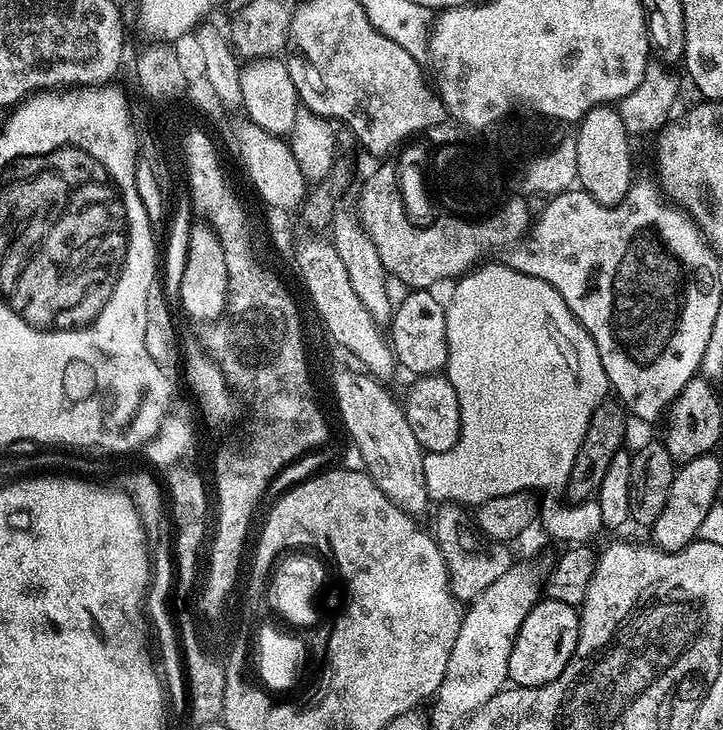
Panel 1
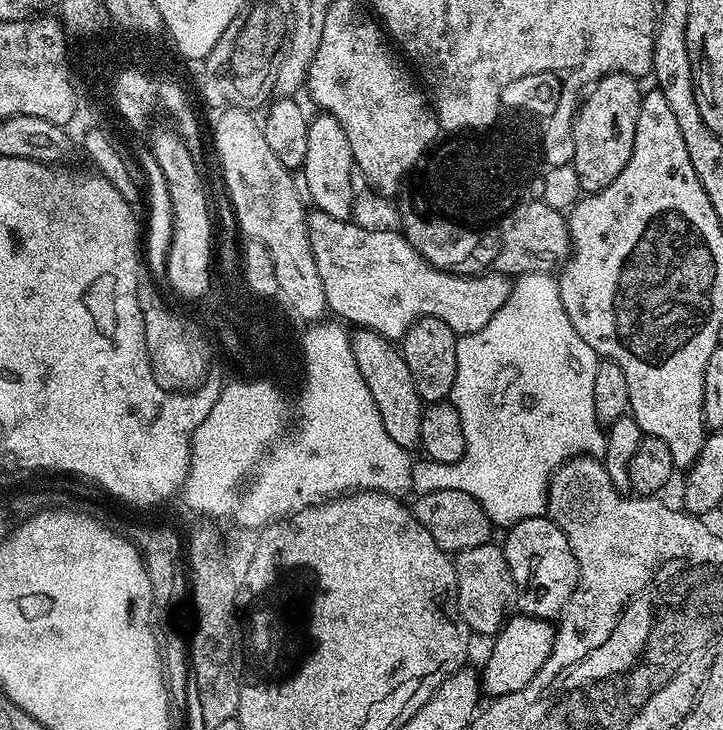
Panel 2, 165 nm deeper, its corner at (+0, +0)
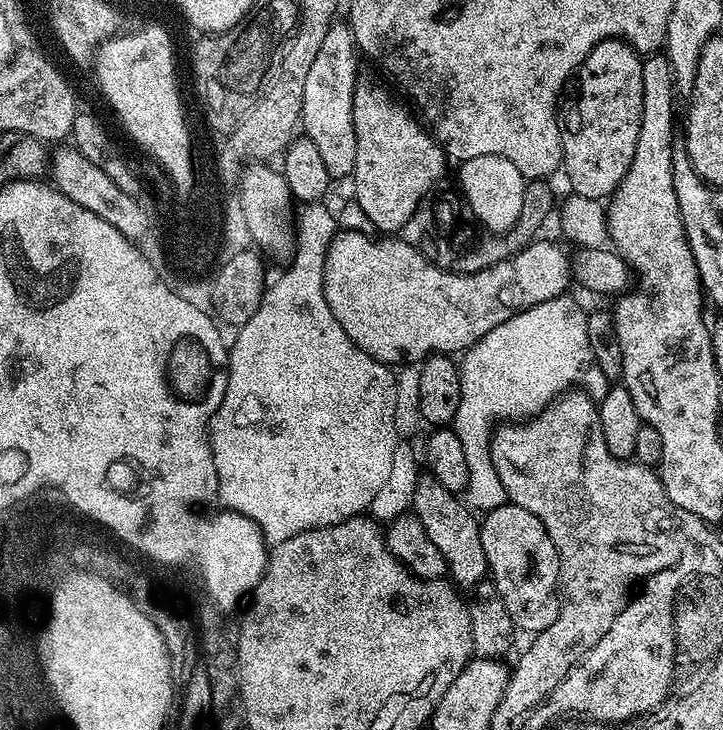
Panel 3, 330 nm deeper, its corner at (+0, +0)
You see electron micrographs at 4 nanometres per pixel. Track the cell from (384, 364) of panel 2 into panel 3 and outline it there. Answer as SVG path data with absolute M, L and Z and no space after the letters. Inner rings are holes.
M430 474L417 475L410 511L418 518L418 522L422 522L422 530L426 530L430 542L434 542L434 546L438 546L441 551L447 575L453 585L461 589L475 589L489 575L486 550L482 550L480 520L457 493L446 490L446 486L442 486L442 482Z

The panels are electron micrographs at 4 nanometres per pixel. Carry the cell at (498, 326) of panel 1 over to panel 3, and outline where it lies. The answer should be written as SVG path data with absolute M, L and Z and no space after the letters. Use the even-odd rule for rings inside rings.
M572 294L555 296L530 310L514 314L502 326L494 326L473 348L467 349L459 361L462 382L462 402L458 402L458 414L454 414L450 425L462 442L468 467L466 500L473 509L497 508L506 502L504 487L494 470L492 461L492 434L498 422L523 422L547 408L557 396L569 391L581 380L583 387L593 400L599 402L608 392L609 385L599 371L594 370L590 338L588 337L588 312Z

